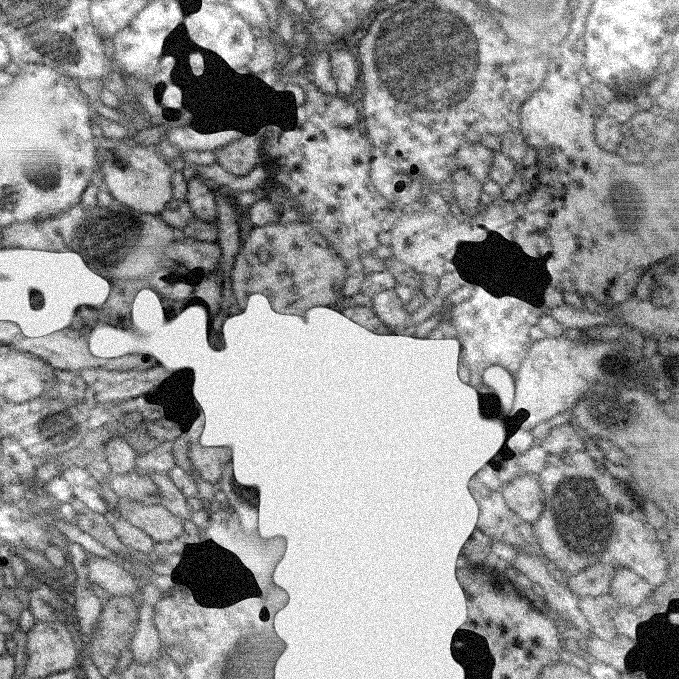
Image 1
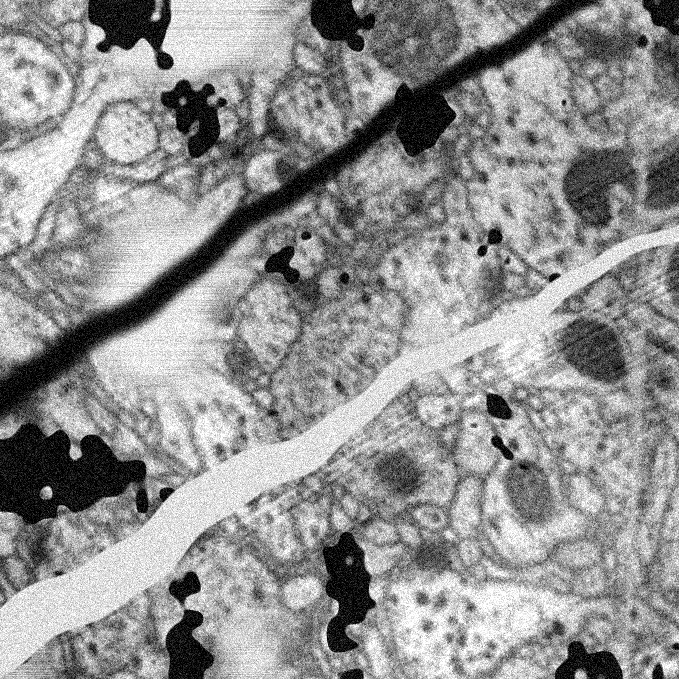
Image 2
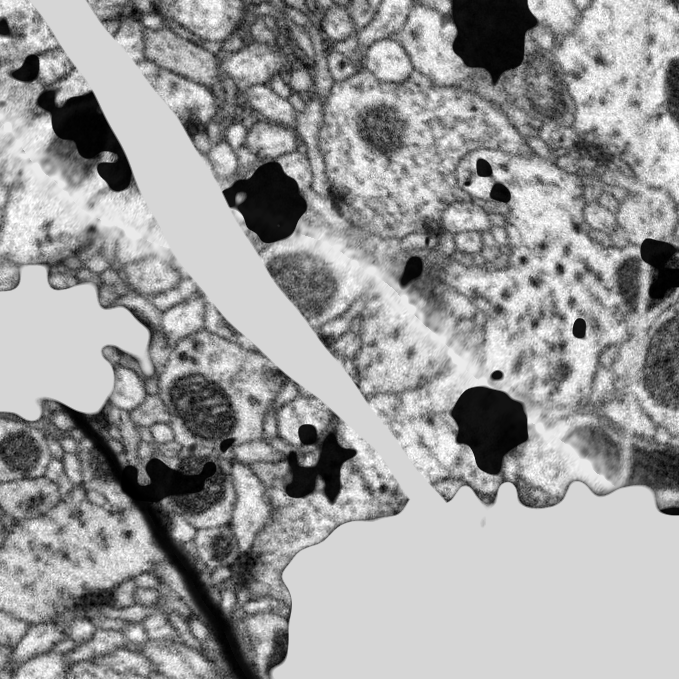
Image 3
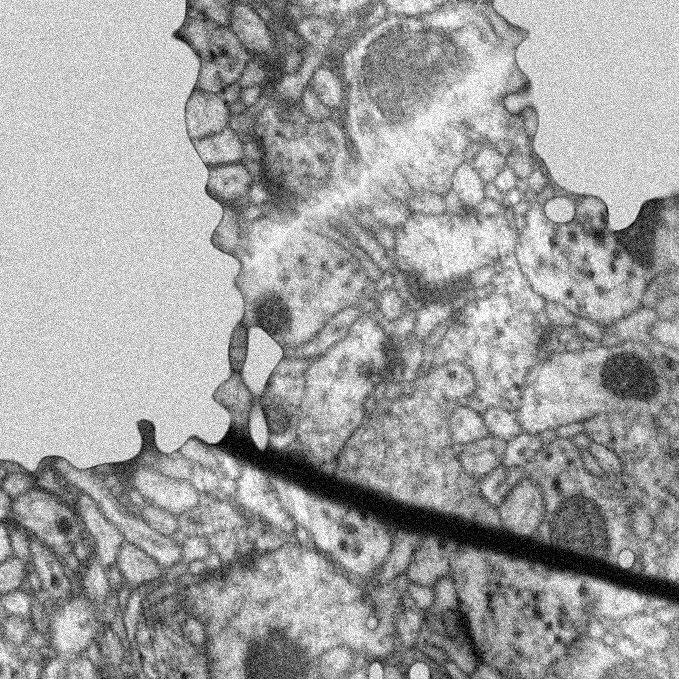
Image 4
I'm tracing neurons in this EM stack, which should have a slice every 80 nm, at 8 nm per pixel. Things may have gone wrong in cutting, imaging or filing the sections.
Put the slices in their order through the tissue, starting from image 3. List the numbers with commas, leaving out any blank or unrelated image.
3, 2, 4, 1

